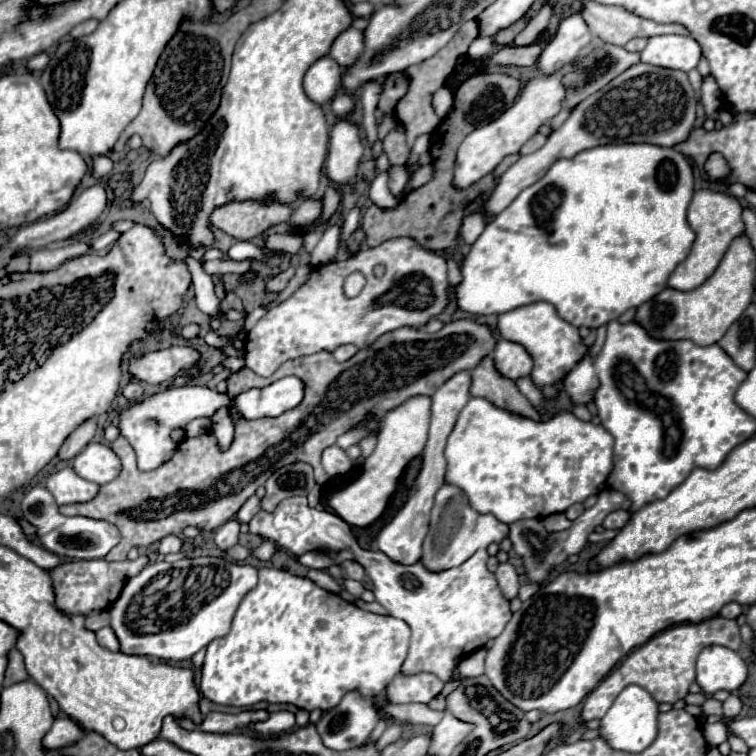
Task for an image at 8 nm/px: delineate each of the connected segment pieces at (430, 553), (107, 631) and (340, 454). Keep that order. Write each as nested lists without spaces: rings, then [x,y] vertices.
[[[444,485],[442,497],[436,497],[436,503],[432,509],[430,531],[428,531],[428,537],[424,539],[424,549],[422,549],[422,559],[420,559],[422,565],[432,573],[458,567],[466,559],[470,559],[478,549],[484,549],[490,543],[500,543],[502,539],[508,537],[508,525],[500,523],[494,515],[474,513],[466,501],[460,501],[462,505],[458,505],[458,501],[454,499],[462,499],[460,491],[456,487]]]
[[[102,627],[100,631],[96,631],[96,641],[108,651],[118,651],[120,649],[120,643],[118,643],[118,639],[116,639],[116,635],[110,627]]]
[[[330,445],[328,449],[324,449],[322,453],[322,467],[326,469],[326,473],[334,479],[340,477],[344,473],[348,473],[352,469],[354,461],[348,459],[348,455],[338,447],[338,445]]]

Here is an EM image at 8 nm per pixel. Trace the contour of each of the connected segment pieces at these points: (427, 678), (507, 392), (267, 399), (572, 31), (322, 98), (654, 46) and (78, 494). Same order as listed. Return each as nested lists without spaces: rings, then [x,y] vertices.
[[[398,673],[388,685],[386,695],[390,703],[428,703],[442,691],[442,687],[444,683],[432,673],[418,673],[412,677]]]
[[[488,355],[476,365],[476,369],[470,371],[472,375],[472,385],[470,385],[470,395],[472,397],[486,397],[494,405],[520,413],[524,417],[540,419],[538,411],[530,405],[530,401],[518,391],[516,383],[508,377],[502,377],[498,369],[494,367],[494,359]]]
[[[284,377],[276,385],[264,389],[250,389],[236,397],[234,405],[246,419],[278,417],[302,401],[304,385],[298,377]]]
[[[580,11],[564,17],[556,35],[546,43],[538,65],[540,73],[554,73],[564,63],[576,59],[576,55],[594,39]]]
[[[328,55],[318,59],[308,71],[306,71],[306,77],[304,77],[304,91],[306,95],[318,103],[318,105],[324,105],[328,101],[334,99],[338,87],[340,87],[340,81],[342,81],[342,75],[344,75],[344,69],[332,61]]]
[[[658,35],[648,39],[648,45],[640,55],[642,63],[666,69],[692,71],[694,67],[698,67],[702,49],[696,39],[686,35]]]
[[[66,467],[66,469],[50,475],[46,487],[54,495],[58,505],[92,501],[92,497],[96,497],[96,493],[100,489],[96,483],[78,477],[72,467]]]

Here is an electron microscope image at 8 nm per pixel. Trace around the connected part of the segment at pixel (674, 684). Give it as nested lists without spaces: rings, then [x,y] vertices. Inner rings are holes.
[[[712,617],[702,623],[684,623],[684,625],[674,625],[670,629],[664,629],[662,633],[654,635],[650,641],[634,649],[618,667],[616,671],[612,669],[602,683],[588,693],[584,699],[584,709],[582,709],[582,719],[600,719],[608,711],[608,707],[614,703],[616,695],[626,687],[626,685],[640,685],[652,693],[652,697],[658,703],[676,703],[678,699],[684,699],[688,695],[688,687],[694,683],[694,665],[698,653],[708,647],[708,645],[724,645],[732,651],[740,649],[740,627],[732,619],[724,617]]]

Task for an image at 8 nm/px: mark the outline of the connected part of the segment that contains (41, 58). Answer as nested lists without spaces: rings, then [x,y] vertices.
[[[38,53],[38,55],[34,55],[34,57],[30,57],[28,59],[28,63],[26,63],[26,69],[28,71],[42,71],[46,65],[48,65],[48,53]]]

